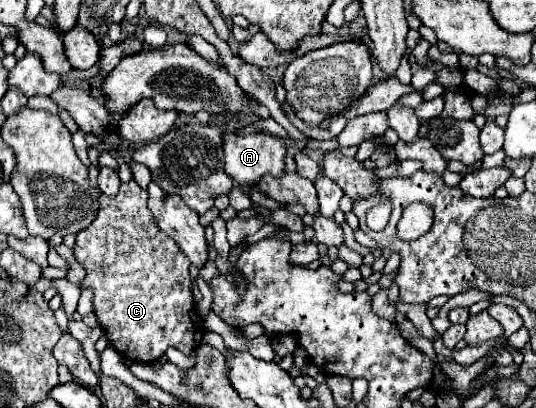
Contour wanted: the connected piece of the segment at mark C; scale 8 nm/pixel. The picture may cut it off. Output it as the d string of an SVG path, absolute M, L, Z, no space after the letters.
M135 181L121 183L121 189L115 197L107 197L101 193L97 219L87 229L77 233L77 241L73 247L75 259L87 271L85 279L81 281L81 289L93 291L93 307L99 325L111 341L111 347L133 363L153 363L161 359L169 347L191 355L199 347L205 333L203 319L195 313L189 261L187 257L183 257L175 241L159 231L155 219L151 217L151 211L147 209L147 199L147 191Z

